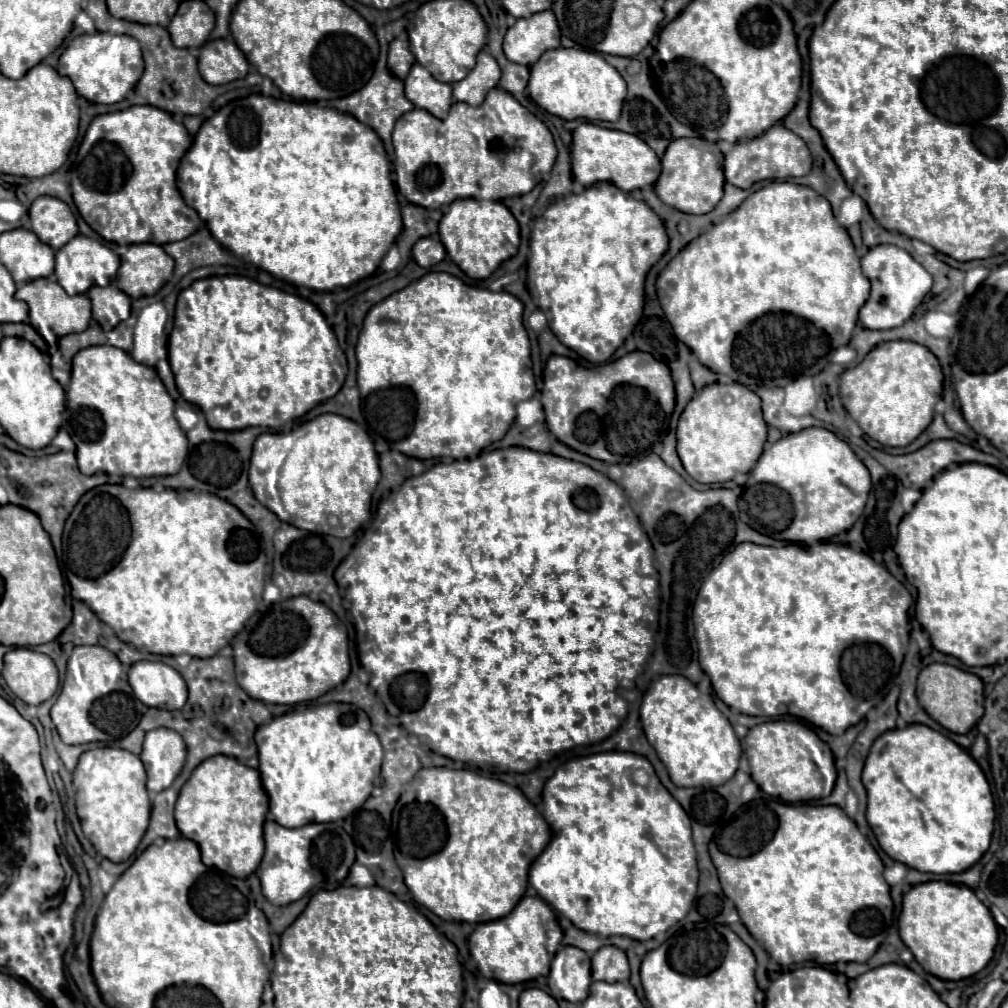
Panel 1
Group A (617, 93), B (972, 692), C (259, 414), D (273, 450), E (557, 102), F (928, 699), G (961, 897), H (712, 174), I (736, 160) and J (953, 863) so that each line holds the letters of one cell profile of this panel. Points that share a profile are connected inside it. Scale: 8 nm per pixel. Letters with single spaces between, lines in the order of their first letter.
A E
B F
C
D
G
H
I
J

